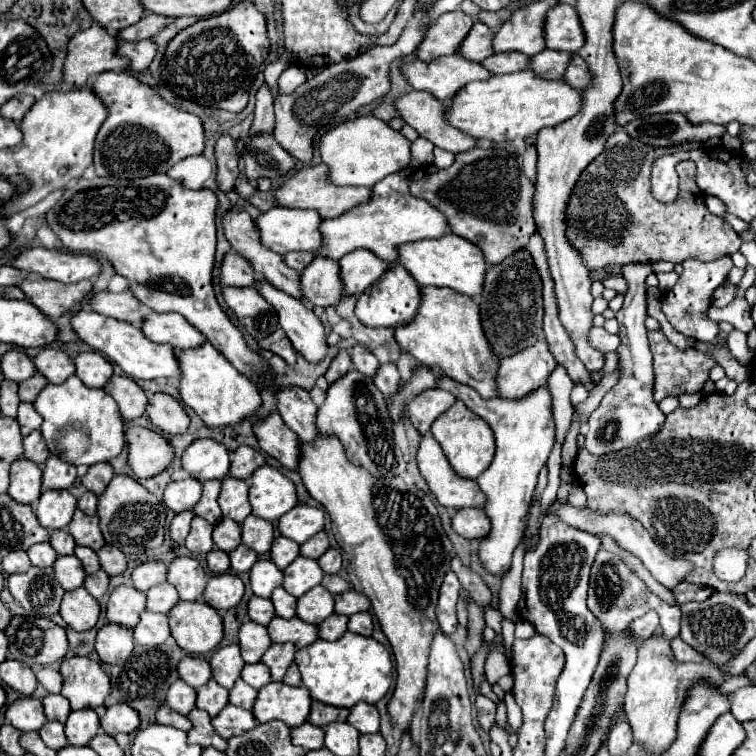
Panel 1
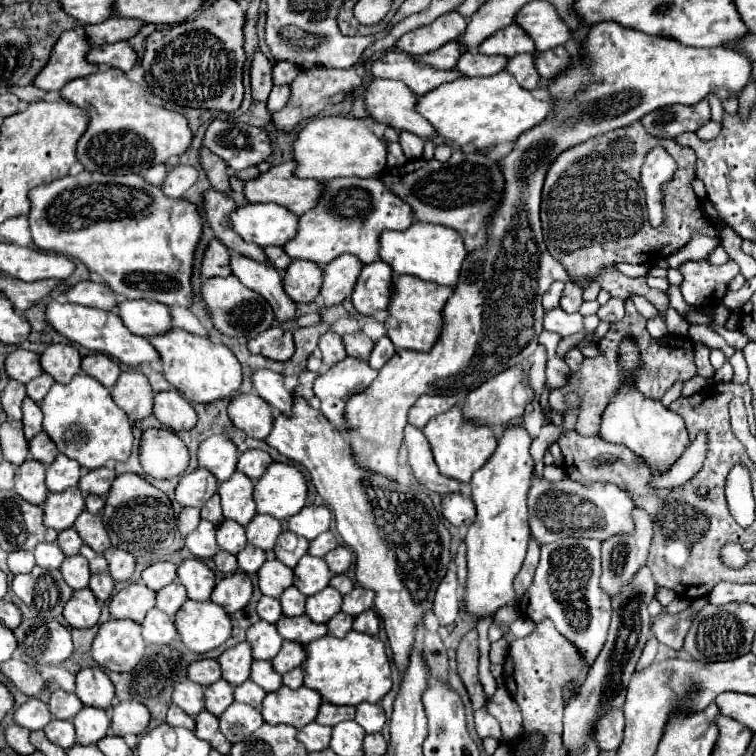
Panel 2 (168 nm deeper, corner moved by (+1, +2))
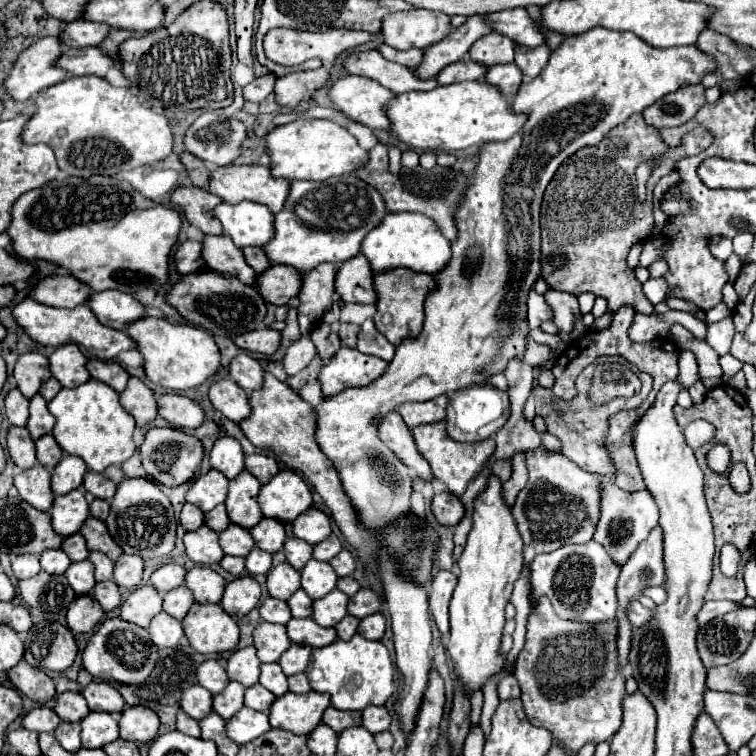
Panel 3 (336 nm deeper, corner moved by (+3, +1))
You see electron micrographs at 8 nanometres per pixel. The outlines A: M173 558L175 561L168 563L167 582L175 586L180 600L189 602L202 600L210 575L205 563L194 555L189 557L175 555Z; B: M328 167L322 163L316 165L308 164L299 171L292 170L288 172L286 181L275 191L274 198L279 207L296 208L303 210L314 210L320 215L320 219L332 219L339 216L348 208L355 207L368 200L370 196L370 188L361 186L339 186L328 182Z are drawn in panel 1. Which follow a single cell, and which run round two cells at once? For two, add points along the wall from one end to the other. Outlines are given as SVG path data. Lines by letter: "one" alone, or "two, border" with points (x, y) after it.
A: one
B: one

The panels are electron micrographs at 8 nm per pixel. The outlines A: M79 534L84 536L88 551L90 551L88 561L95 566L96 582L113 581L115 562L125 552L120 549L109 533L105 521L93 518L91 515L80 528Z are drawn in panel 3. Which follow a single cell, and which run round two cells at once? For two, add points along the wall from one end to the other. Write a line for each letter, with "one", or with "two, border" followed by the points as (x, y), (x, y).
A: two, border (90, 551), (103, 551), (114, 562)

